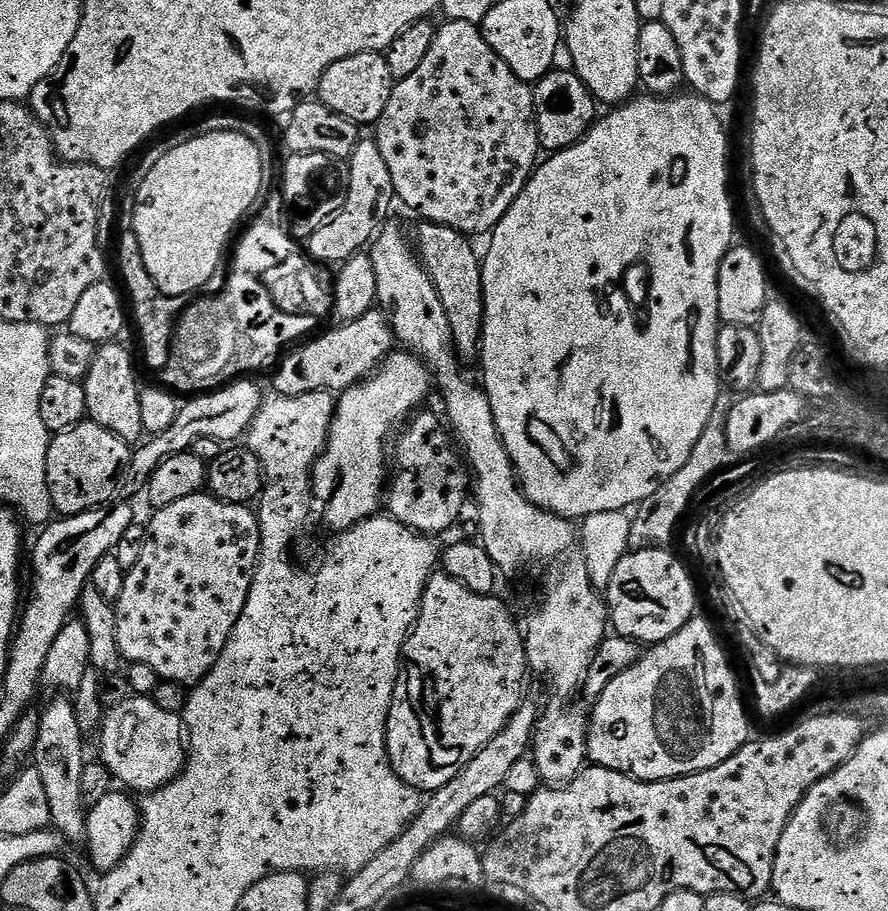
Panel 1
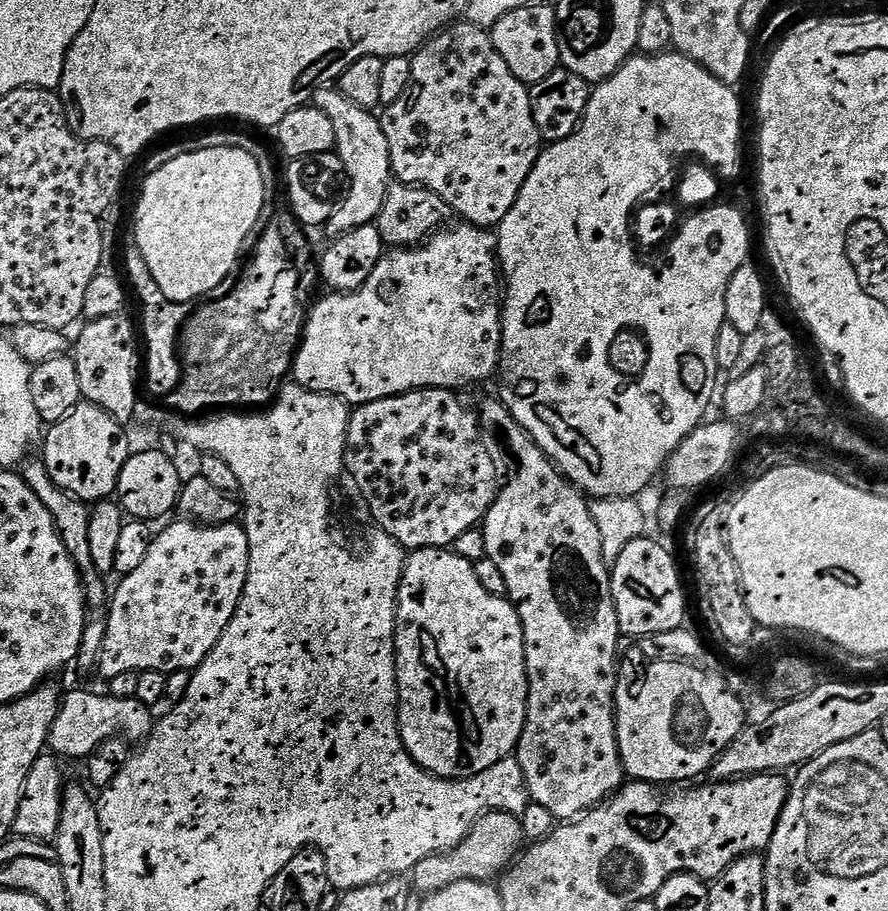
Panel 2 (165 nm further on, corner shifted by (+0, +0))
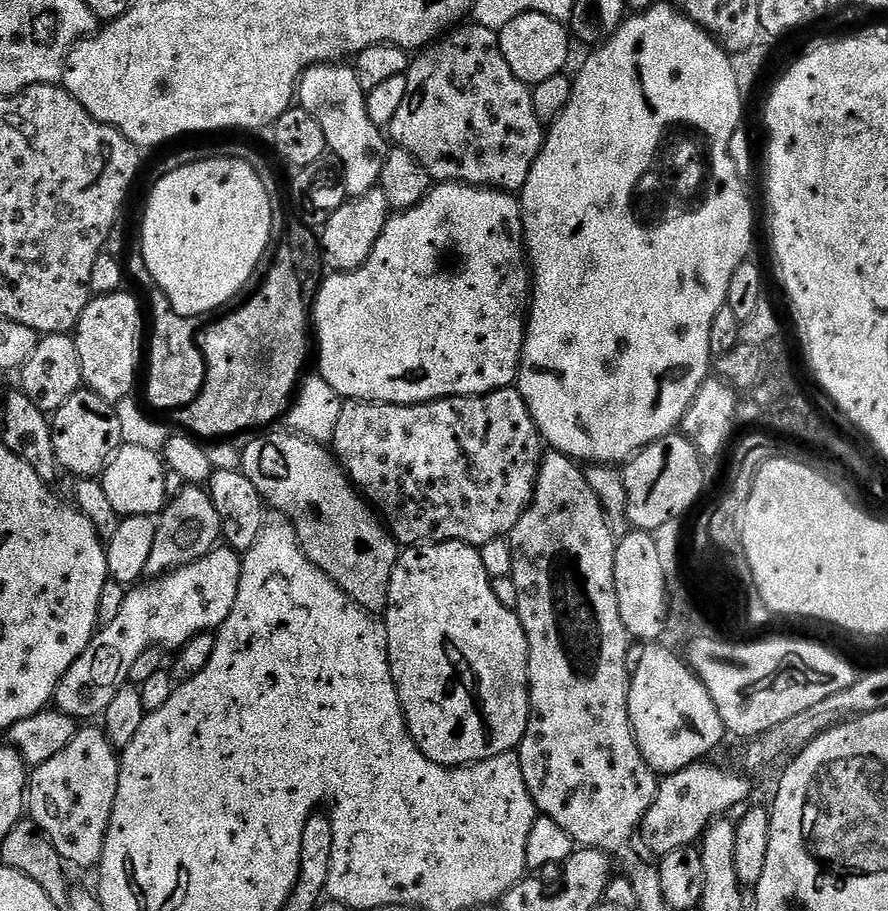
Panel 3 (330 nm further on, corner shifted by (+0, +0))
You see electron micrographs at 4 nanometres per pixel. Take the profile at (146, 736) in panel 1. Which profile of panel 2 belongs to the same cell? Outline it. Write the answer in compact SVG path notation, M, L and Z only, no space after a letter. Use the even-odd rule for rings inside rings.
M72 692L61 699L58 718L52 723L48 735L48 748L57 757L69 756L72 760L84 762L95 748L106 742L106 738L122 736L129 742L143 742L153 727L153 709L147 708L141 700L114 698L107 694L99 696L96 692Z

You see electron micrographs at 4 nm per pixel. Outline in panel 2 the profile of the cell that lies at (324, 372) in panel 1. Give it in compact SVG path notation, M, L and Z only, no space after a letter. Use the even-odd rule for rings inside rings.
M463 222L457 225L457 228L449 227L447 230L437 232L419 246L385 251L378 266L374 266L374 274L366 278L366 282L357 292L328 294L325 300L318 301L316 305L313 303L294 357L295 383L312 392L327 392L330 396L339 396L349 405L359 406L387 396L400 396L404 392L412 392L415 388L460 390L463 384L476 384L479 380L490 379L491 376L493 379L500 367L502 342L502 273L496 255L496 232Z

